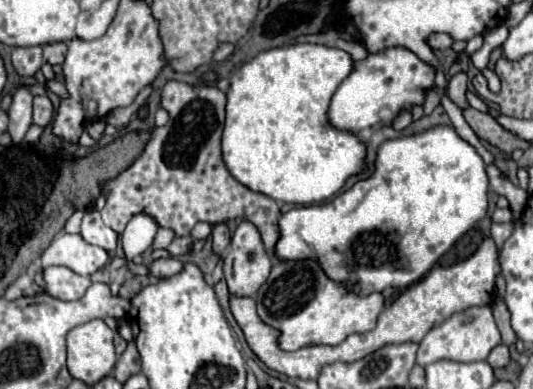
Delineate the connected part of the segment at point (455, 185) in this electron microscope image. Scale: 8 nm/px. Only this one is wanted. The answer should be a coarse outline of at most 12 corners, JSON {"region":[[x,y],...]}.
{"region":[[453,125],[279,217],[275,257],[361,297],[419,281],[485,217]]}

